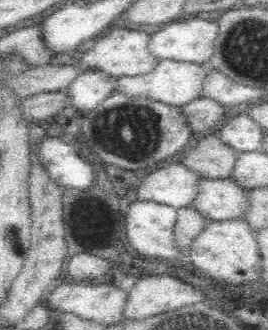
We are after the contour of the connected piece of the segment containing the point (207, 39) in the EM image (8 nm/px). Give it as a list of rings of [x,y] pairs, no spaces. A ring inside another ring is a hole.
[[[207,19],[175,21],[148,31],[148,35],[147,52],[154,58],[206,65],[213,53],[217,23]]]

